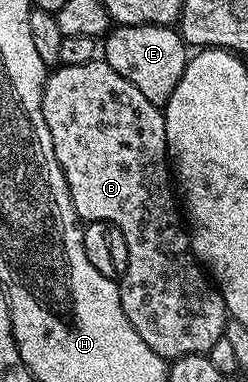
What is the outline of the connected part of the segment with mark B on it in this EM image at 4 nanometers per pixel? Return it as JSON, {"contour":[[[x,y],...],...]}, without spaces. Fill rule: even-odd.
{"contour":[[[96,59],[80,65],[59,65],[43,84],[41,111],[45,115],[45,123],[49,127],[49,135],[53,139],[53,151],[57,155],[57,163],[65,175],[67,186],[71,192],[75,214],[80,219],[102,219],[113,223],[119,228],[121,235],[125,235],[125,247],[129,251],[129,259],[125,267],[125,275],[118,282],[118,287],[121,295],[121,307],[125,307],[125,315],[129,315],[129,323],[133,323],[137,335],[141,335],[141,339],[145,339],[145,343],[149,343],[149,347],[153,347],[153,351],[157,351],[157,355],[161,355],[164,359],[210,354],[213,343],[217,343],[217,339],[221,339],[227,332],[229,314],[227,305],[223,301],[223,294],[209,280],[204,266],[200,264],[195,252],[191,250],[191,238],[181,220],[181,205],[177,200],[176,190],[173,188],[173,173],[169,168],[167,156],[163,109],[149,103],[149,99],[145,99],[145,95],[141,95],[141,91],[137,91],[137,87],[133,87],[133,83],[129,83],[129,79],[125,79],[125,75],[117,75],[117,71],[113,71],[113,67],[109,67],[106,61]]]}

